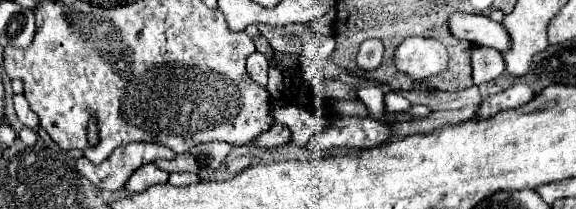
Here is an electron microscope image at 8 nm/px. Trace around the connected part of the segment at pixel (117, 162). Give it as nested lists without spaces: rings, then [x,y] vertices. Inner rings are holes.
[[[130,143],[114,149],[114,153],[102,161],[100,165],[90,163],[86,157],[76,161],[76,169],[90,179],[96,187],[108,191],[120,191],[126,179],[146,163],[154,163],[158,159],[174,159],[176,153],[158,143]]]

